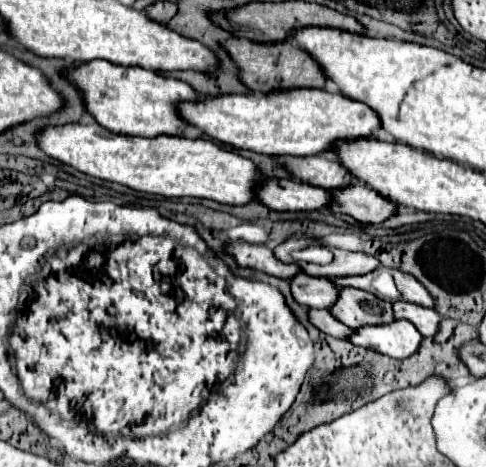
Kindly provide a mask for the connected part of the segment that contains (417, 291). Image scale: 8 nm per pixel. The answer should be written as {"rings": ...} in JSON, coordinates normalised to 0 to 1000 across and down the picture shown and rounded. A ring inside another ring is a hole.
{"rings":[[[807,580],[807,593],[827,627],[823,640],[868,653],[868,657],[893,657],[893,636],[885,636],[881,619],[868,615],[868,606],[860,597],[852,597],[844,585],[827,585],[827,580]]]}

